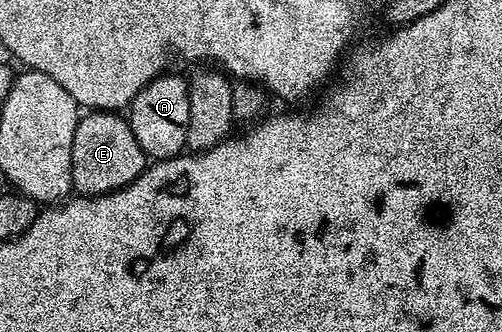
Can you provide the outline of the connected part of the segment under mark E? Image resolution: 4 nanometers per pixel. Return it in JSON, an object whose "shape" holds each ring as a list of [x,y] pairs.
{"shape":[[[97,110],[80,117],[71,145],[71,185],[76,195],[94,196],[125,188],[148,165],[147,154],[137,144],[130,121],[122,113]]]}

